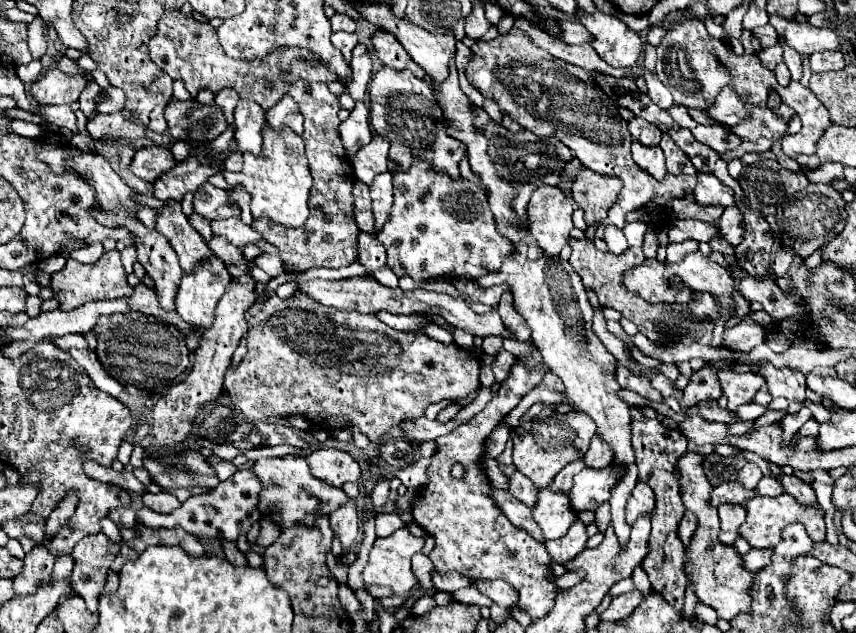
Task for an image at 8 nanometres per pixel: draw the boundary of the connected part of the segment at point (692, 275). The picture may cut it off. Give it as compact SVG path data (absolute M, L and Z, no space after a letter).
M691 252L683 260L671 264L663 262L667 278L679 278L683 284L697 292L709 292L713 296L731 296L735 278L731 272L715 262L711 262L701 252Z

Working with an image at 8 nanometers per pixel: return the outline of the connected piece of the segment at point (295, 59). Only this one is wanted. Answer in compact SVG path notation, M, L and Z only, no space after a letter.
M165 12L157 24L155 36L149 40L149 56L151 60L173 80L181 80L191 96L197 96L199 90L209 88L211 92L219 92L223 88L233 88L241 98L255 100L263 110L269 110L283 94L287 94L287 84L299 76L307 82L335 82L339 80L335 72L331 72L315 52L307 52L307 48L279 48L279 52L271 52L271 56L263 60L243 60L227 58L223 48L217 42L215 28L207 22L197 22L193 16L185 16L181 12Z

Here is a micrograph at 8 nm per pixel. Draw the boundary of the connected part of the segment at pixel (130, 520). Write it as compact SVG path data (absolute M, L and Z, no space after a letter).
M117 508L117 510L111 510L109 512L109 518L121 526L121 528L129 528L135 524L135 512L131 508Z

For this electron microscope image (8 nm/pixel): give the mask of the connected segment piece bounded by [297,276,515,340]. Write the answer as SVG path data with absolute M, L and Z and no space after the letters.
M357 276L357 278L345 278L345 280L309 280L309 282L299 282L297 290L311 296L311 300L323 304L323 306L333 306L337 310L357 310L363 314L369 312L379 312L379 310L387 310L391 314L413 314L413 312L423 312L423 314L441 314L451 326L459 326L467 332L471 332L473 336L499 336L503 340L515 340L515 336L511 336L511 332L507 332L505 324L501 322L497 310L491 310L489 314L475 314L463 300L455 300L447 294L435 294L435 292L425 292L425 290L415 290L415 292L403 292L401 288L387 288L381 286L379 282L375 282L371 276Z

